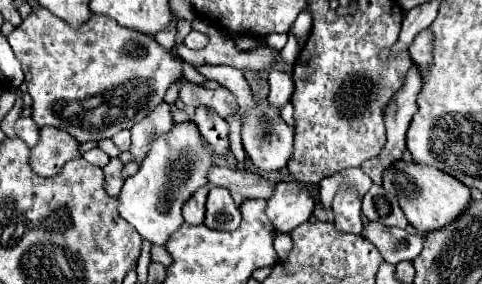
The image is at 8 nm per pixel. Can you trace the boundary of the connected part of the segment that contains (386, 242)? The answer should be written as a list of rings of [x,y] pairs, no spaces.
[[[378,222],[364,224],[360,236],[370,240],[388,264],[398,264],[402,260],[412,262],[420,254],[424,242],[424,236],[420,234],[410,236],[406,230],[388,228]]]

